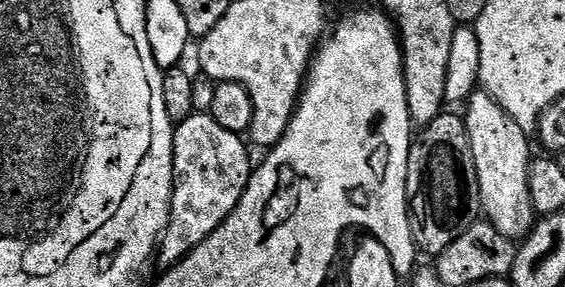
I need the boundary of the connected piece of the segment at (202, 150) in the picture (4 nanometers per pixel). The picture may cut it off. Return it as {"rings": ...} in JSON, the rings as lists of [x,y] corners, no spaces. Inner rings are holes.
{"rings":[[[193,114],[174,128],[174,193],[168,228],[178,235],[183,253],[191,252],[233,214],[252,175],[249,150],[239,133],[224,130],[209,114]]]}

